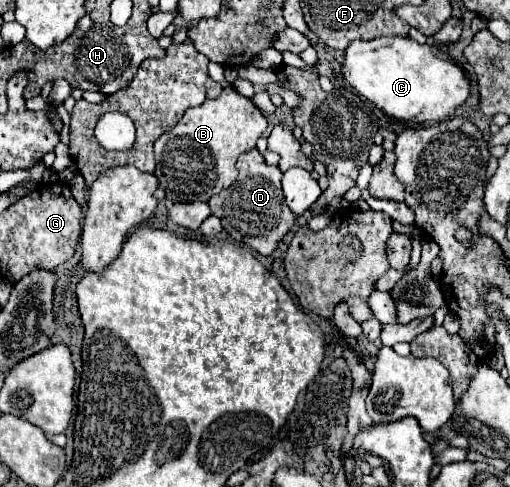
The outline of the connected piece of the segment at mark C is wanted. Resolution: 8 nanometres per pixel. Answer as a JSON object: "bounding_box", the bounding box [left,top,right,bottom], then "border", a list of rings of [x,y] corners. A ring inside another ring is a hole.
{"bounding_box":[341,37,469,121],"border":[[[409,37],[351,41],[341,61],[343,79],[377,109],[399,121],[445,121],[469,97],[469,79],[439,47],[419,45]]]}

